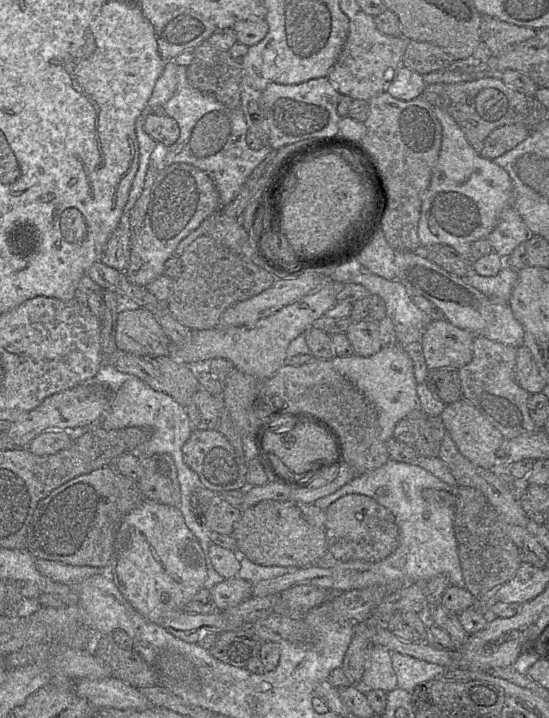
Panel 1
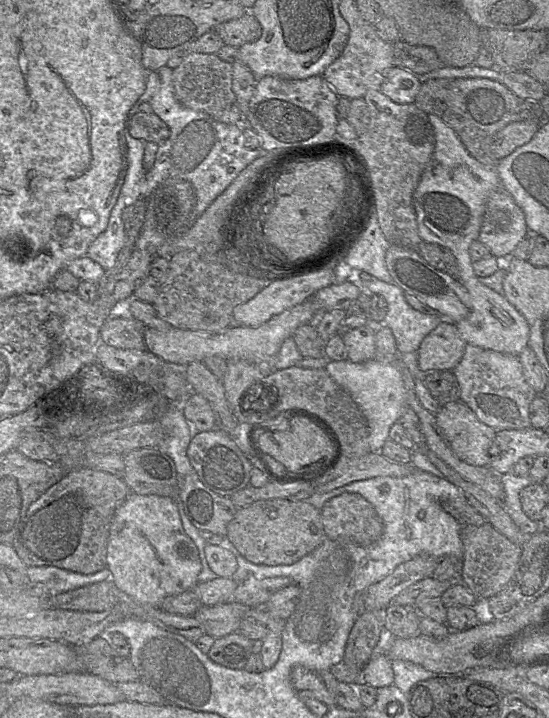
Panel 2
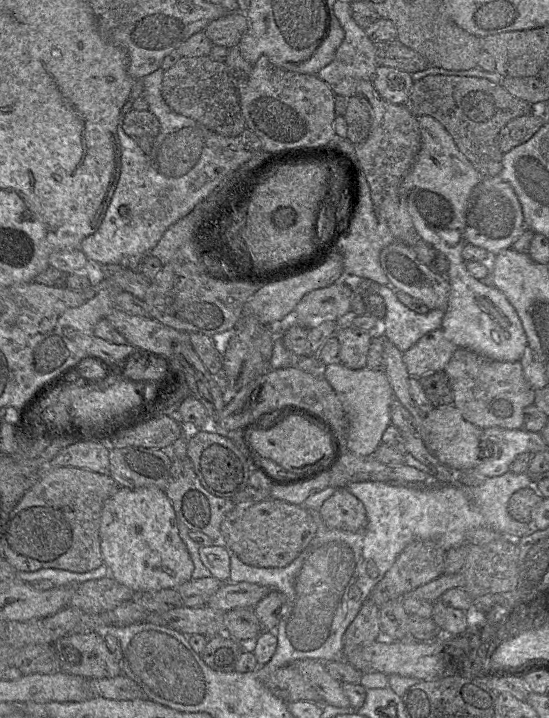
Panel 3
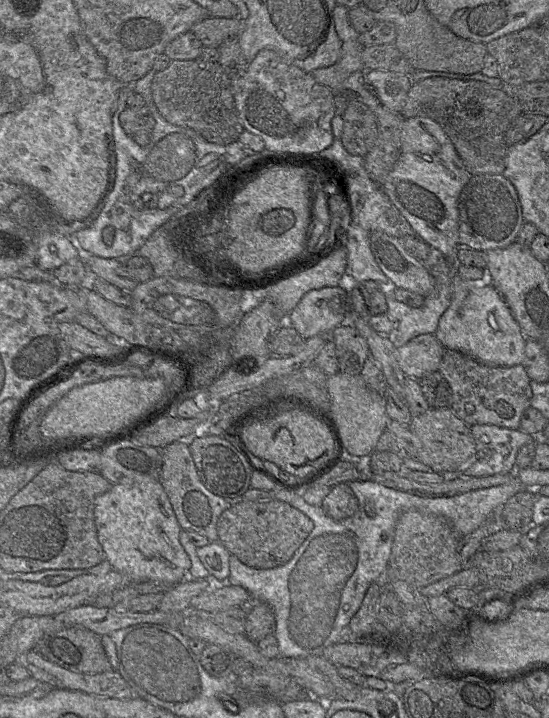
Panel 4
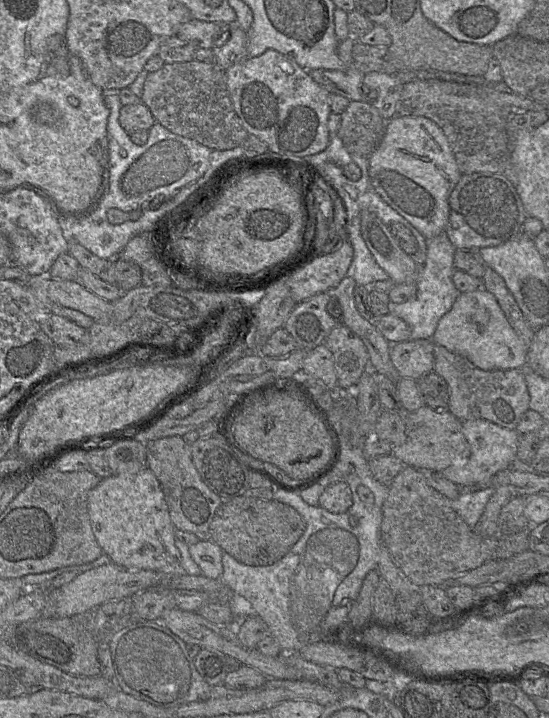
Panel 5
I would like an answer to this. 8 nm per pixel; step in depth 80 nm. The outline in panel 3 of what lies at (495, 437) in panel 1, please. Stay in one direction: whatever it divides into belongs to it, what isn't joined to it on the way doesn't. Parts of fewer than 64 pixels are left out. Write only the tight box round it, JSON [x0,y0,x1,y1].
[425,406,482,472]

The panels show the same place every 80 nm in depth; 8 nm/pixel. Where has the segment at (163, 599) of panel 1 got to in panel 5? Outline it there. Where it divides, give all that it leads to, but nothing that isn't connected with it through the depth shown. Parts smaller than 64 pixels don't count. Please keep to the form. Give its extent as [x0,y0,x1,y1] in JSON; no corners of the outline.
[88,465,183,572]

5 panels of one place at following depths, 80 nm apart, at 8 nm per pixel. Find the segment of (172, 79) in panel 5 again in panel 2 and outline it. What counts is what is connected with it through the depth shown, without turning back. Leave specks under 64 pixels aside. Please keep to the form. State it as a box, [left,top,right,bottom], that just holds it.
[173,53,251,131]

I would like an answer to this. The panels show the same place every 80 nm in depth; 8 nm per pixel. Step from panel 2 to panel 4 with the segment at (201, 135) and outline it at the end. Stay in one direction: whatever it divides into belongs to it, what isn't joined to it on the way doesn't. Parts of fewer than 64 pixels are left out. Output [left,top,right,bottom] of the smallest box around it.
[71,70,246,259]

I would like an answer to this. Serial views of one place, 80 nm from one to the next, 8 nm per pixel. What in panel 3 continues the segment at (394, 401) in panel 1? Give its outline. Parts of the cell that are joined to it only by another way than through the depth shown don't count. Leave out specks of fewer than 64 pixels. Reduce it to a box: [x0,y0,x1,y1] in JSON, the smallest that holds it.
[324,364,395,456]

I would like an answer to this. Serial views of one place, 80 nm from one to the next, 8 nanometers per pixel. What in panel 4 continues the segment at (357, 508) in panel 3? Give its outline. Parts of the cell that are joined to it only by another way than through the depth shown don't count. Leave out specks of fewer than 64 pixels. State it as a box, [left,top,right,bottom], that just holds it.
[321,483,359,521]

